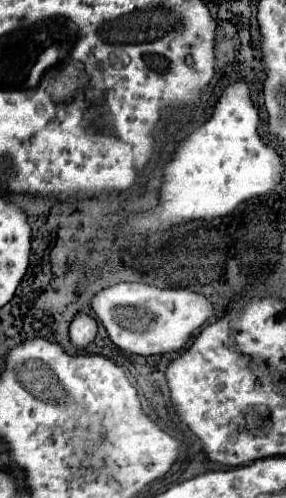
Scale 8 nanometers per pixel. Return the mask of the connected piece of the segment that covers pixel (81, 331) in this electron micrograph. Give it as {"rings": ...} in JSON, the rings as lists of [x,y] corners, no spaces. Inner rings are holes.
{"rings":[[[76,315],[70,325],[70,343],[76,349],[88,347],[96,337],[96,321],[90,315]]]}

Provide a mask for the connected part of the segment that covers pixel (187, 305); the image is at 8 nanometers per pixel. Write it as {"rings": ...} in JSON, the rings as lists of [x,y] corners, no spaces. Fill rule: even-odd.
{"rings":[[[116,283],[106,287],[90,299],[90,307],[102,321],[112,343],[136,355],[180,351],[188,339],[214,315],[212,305],[204,295],[188,289],[158,289],[144,283]]]}

